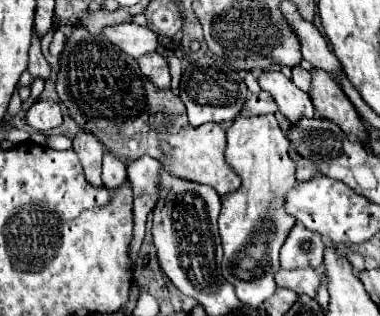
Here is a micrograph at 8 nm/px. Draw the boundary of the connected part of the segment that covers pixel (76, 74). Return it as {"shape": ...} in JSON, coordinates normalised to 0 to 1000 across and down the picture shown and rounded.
{"shape":[[[218,89],[192,95],[192,108],[182,114],[182,127],[171,133],[171,152],[161,165],[161,209],[155,209],[155,234],[150,234],[150,297],[161,310],[161,323],[176,335],[187,373],[229,418],[250,424],[261,437],[261,449],[292,475],[303,494],[339,506],[339,500],[366,500],[366,494],[403,494],[403,500],[424,500],[418,481],[418,449],[439,443],[455,462],[455,494],[434,513],[439,538],[450,538],[450,551],[487,563],[487,570],[508,570],[524,582],[545,582],[561,589],[571,601],[576,620],[624,601],[634,582],[634,563],[613,551],[608,525],[597,525],[592,506],[592,411],[582,392],[534,392],[524,405],[508,405],[492,386],[492,361],[487,361],[487,335],[482,323],[450,291],[429,291],[413,285],[366,222],[361,190],[324,171],[308,146],[292,146],[292,133],[282,120],[261,114],[239,114],[234,101],[224,101]]]}

